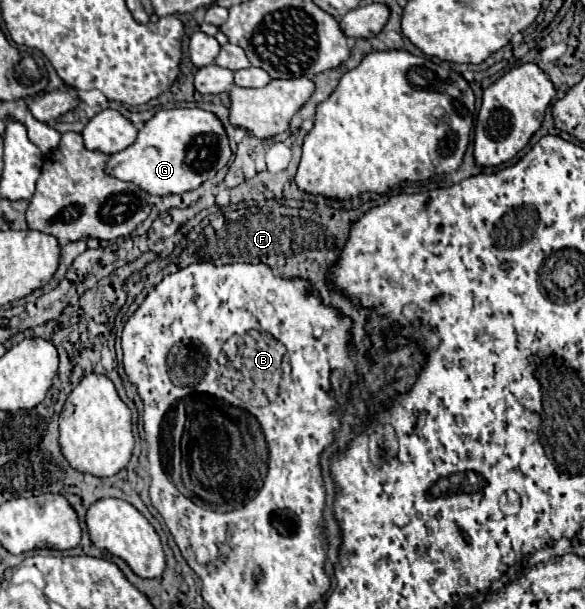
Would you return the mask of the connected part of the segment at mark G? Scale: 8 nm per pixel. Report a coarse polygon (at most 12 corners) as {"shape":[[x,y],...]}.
{"shape":[[206,109],[158,111],[106,173],[184,193],[228,163]]}

